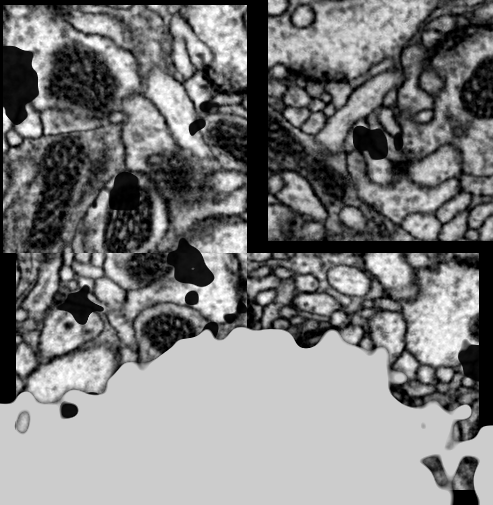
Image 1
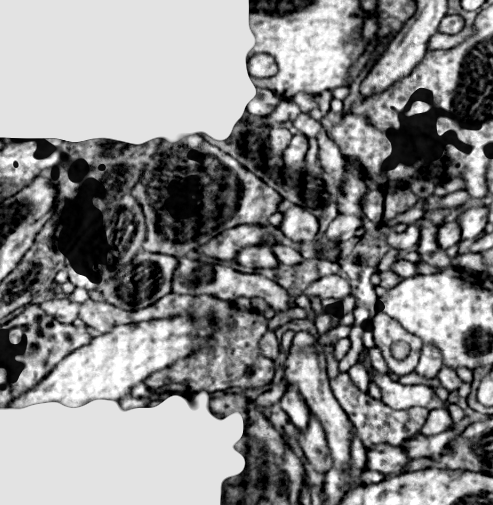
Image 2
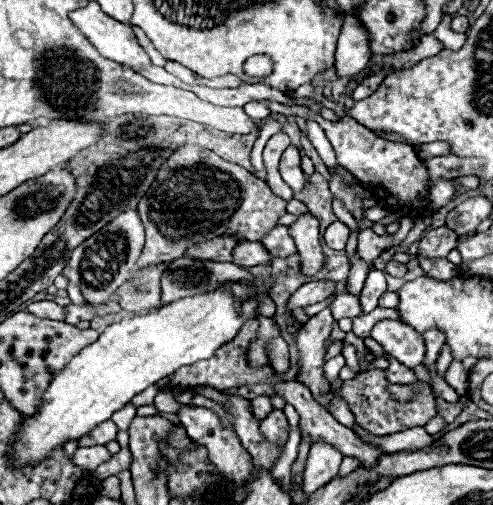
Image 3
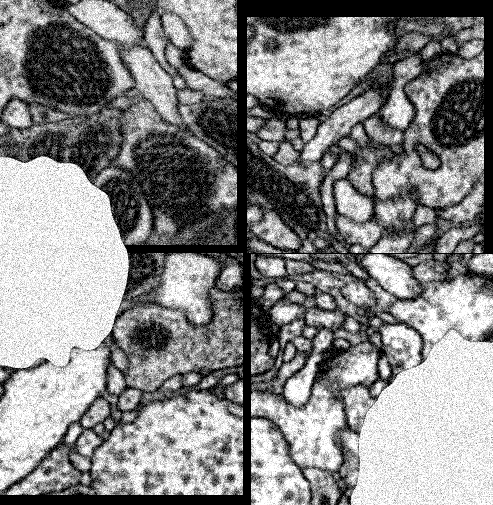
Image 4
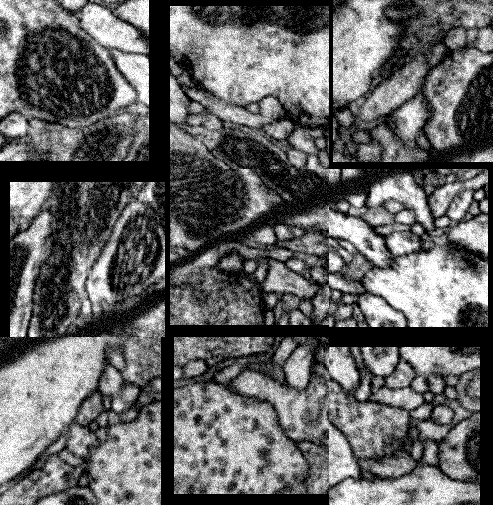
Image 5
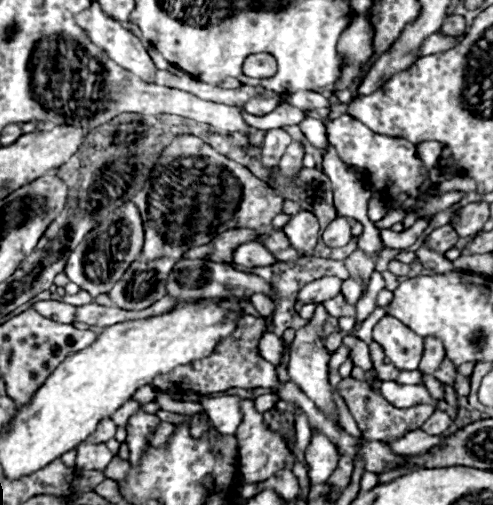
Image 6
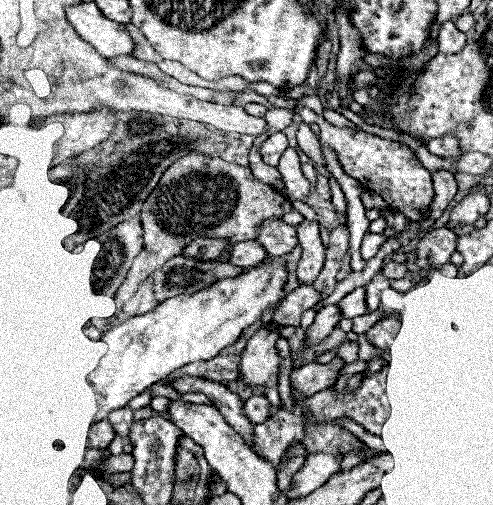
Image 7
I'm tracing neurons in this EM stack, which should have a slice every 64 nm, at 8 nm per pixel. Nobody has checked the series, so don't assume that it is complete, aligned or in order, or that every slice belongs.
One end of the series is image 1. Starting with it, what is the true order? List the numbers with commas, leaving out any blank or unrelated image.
1, 4, 5, 2, 6, 3, 7

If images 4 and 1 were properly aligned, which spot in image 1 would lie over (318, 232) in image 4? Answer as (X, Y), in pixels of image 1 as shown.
(348, 204)

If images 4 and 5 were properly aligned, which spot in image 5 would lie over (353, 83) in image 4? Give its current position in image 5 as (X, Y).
(373, 75)

